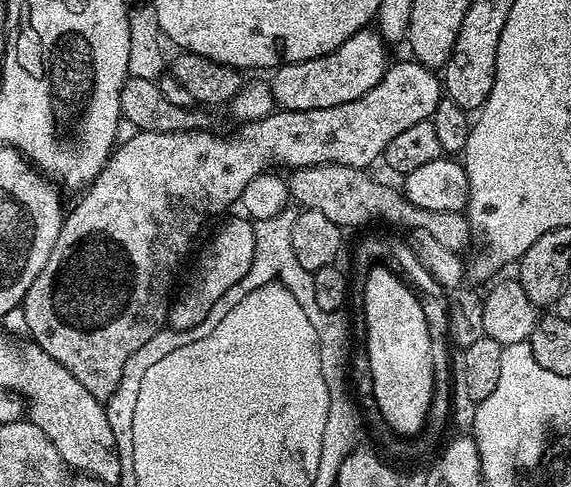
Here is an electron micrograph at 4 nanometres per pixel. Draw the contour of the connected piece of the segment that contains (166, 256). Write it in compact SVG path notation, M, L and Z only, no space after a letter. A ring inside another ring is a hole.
M411 58L406 59L400 64L392 63L381 78L381 82L377 82L377 86L373 86L373 90L369 90L369 94L365 94L353 102L345 102L341 106L329 106L321 110L293 110L292 112L276 110L260 120L246 121L240 127L243 129L233 133L232 136L214 136L211 130L192 130L189 132L136 131L131 134L135 136L129 137L124 144L122 141L112 151L99 177L80 195L84 196L80 198L79 205L72 212L70 209L64 215L61 234L57 234L53 254L49 254L49 262L45 262L41 274L37 274L33 286L29 286L29 290L25 294L21 311L27 323L26 331L31 332L30 339L45 349L53 358L57 358L57 362L61 362L61 366L65 366L65 370L69 370L69 374L73 374L73 378L77 378L77 382L81 382L81 386L85 386L85 390L89 390L89 394L93 394L93 398L107 401L113 394L113 390L117 390L117 382L121 382L121 370L125 370L125 362L129 362L129 357L136 350L141 350L141 346L145 346L145 342L149 342L149 338L153 338L153 334L163 331L167 322L167 313L171 311L171 287L175 284L175 271L178 270L179 263L186 258L187 251L190 250L191 243L195 240L195 235L202 230L203 223L210 216L219 216L226 208L231 208L234 204L236 207L242 201L245 186L249 186L249 182L253 182L253 178L262 176L268 170L274 169L271 168L274 164L288 164L288 169L291 170L308 168L318 164L340 164L341 166L366 169L371 166L367 164L373 163L375 159L378 161L382 157L384 150L389 146L389 142L393 142L393 138L397 138L397 134L403 133L405 129L415 125L416 122L430 120L432 114L437 110L437 102L444 99L445 96L440 77L432 69L426 68L424 64L416 64Z

